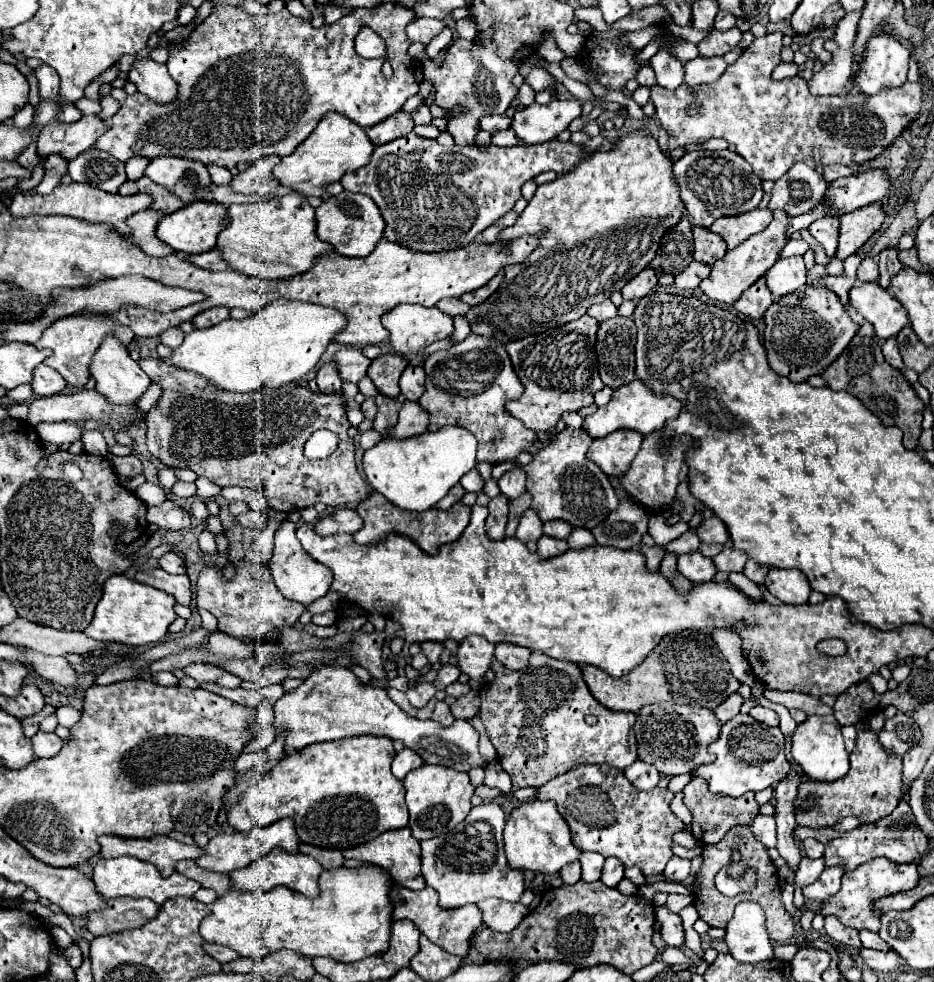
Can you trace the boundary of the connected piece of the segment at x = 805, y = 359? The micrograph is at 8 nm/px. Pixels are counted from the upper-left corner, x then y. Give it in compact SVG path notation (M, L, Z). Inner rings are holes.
M806 286L800 292L780 298L768 308L764 320L764 346L768 352L768 362L774 372L788 376L792 382L804 382L808 376L820 374L824 368L828 368L828 364L842 354L842 350L860 330L840 298L824 286Z

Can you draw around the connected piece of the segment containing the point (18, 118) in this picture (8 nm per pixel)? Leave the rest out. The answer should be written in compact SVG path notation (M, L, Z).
M26 104L26 106L24 106L24 108L14 116L14 124L16 124L16 126L20 126L20 128L28 126L28 124L32 122L32 114L34 114L32 104Z

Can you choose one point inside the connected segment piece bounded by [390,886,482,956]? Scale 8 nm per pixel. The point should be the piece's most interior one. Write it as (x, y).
(451, 929)

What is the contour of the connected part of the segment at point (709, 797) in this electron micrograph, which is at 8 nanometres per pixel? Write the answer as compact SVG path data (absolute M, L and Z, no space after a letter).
M692 778L684 792L684 804L692 810L692 834L700 844L716 844L722 840L722 836L736 825L747 825L752 822L752 816L758 816L758 802L754 800L754 792L746 792L740 798L728 798L720 794L712 794L708 790L706 780L702 778Z

